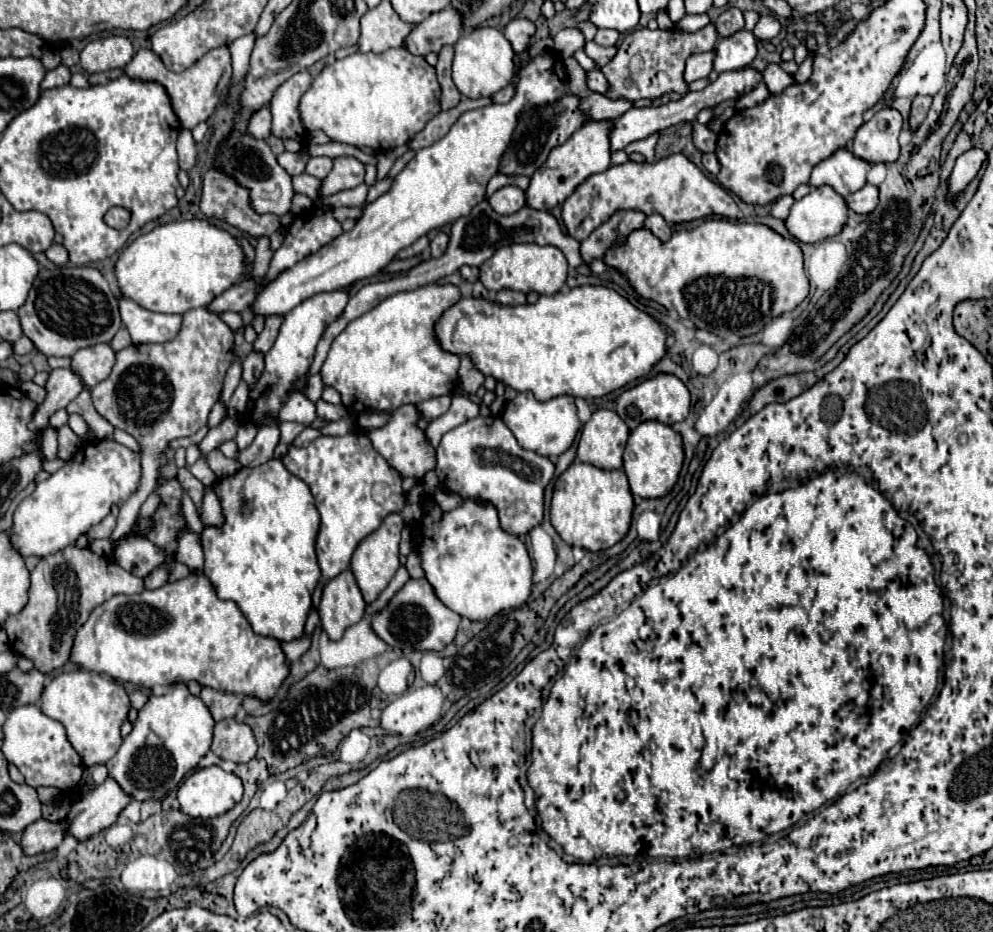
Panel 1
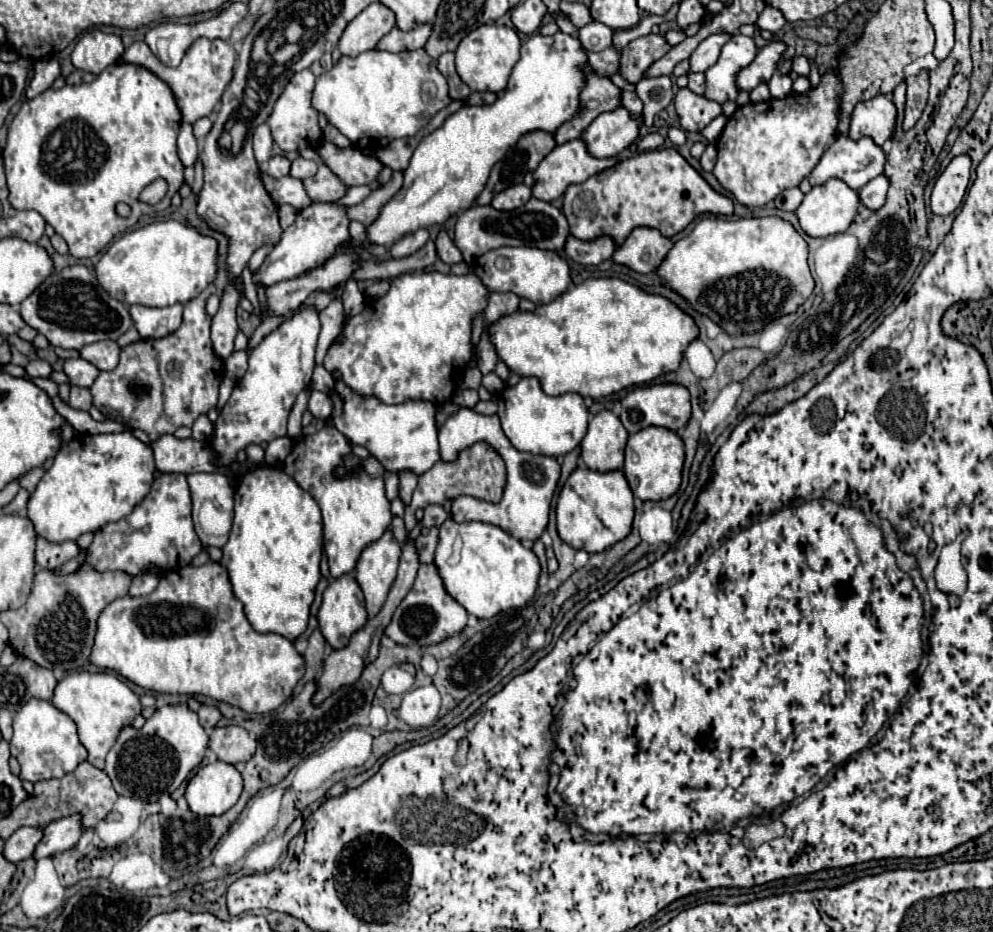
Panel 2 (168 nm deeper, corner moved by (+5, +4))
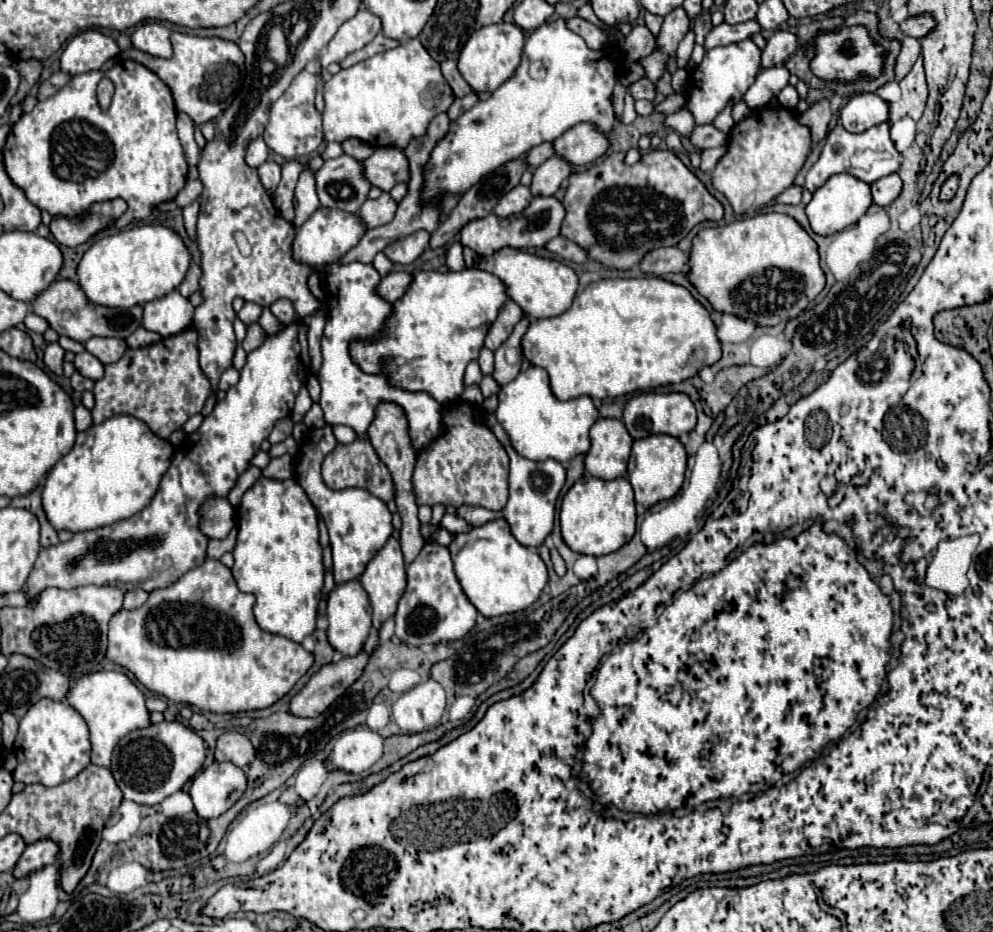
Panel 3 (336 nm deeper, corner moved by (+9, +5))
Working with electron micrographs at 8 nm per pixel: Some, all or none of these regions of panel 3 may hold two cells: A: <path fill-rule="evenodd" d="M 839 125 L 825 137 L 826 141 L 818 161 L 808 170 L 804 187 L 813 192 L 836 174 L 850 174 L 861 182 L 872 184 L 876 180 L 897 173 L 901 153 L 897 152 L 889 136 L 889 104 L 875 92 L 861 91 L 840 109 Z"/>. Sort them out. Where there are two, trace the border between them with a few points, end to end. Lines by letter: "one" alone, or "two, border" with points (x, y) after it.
A: two, border (889, 122), (885, 121), (872, 125), (859, 133), (852, 133), (839, 124)

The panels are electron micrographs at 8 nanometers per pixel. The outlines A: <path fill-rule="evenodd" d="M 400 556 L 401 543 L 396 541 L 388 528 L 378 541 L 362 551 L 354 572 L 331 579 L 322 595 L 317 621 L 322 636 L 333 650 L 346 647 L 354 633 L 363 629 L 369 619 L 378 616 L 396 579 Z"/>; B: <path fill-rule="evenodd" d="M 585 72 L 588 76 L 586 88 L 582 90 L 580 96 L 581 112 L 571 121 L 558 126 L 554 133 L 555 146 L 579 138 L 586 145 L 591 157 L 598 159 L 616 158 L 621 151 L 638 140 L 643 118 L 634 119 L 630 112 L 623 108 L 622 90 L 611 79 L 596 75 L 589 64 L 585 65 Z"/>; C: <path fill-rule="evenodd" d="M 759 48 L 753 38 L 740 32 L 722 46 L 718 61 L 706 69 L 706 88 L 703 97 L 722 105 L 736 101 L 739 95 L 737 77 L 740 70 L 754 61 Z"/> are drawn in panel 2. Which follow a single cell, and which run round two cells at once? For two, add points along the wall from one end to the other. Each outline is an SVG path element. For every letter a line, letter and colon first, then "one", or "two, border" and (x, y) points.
A: two, border (354, 572), (355, 580), (361, 588), (369, 618)
B: two, border (622, 108), (618, 107), (613, 111), (605, 111), (598, 114), (581, 131), (579, 137)
C: one

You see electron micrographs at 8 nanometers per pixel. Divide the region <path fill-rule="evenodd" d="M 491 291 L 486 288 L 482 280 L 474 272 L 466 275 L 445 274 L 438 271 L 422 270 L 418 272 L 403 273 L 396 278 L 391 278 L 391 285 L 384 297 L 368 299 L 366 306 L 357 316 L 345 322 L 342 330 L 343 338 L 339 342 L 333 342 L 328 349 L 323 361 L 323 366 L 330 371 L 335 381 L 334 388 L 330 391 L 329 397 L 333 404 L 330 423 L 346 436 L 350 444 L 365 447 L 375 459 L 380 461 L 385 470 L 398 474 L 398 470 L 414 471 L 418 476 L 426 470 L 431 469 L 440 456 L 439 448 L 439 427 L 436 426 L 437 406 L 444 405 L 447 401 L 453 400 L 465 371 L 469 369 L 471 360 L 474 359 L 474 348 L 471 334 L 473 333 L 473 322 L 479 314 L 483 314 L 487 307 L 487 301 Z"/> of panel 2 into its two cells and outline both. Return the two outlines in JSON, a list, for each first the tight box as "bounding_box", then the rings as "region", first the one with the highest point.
[{"bounding_box":[323,270,491,406],"region":[[[422,270],[391,278],[389,291],[384,297],[368,299],[363,311],[345,322],[343,338],[331,343],[323,366],[330,374],[339,371],[345,384],[355,393],[374,395],[386,404],[424,400],[436,406],[444,405],[453,400],[465,371],[474,359],[473,322],[486,310],[490,294],[491,291],[474,272],[454,275]]]},{"bounding_box":[329,371,441,476],"region":[[[333,371],[332,375],[335,385],[329,394],[333,404],[330,423],[346,436],[350,444],[365,447],[385,470],[396,474],[398,470],[410,470],[420,476],[441,458],[435,403],[411,400],[386,404],[374,395],[355,393],[345,384],[339,371]]]}]

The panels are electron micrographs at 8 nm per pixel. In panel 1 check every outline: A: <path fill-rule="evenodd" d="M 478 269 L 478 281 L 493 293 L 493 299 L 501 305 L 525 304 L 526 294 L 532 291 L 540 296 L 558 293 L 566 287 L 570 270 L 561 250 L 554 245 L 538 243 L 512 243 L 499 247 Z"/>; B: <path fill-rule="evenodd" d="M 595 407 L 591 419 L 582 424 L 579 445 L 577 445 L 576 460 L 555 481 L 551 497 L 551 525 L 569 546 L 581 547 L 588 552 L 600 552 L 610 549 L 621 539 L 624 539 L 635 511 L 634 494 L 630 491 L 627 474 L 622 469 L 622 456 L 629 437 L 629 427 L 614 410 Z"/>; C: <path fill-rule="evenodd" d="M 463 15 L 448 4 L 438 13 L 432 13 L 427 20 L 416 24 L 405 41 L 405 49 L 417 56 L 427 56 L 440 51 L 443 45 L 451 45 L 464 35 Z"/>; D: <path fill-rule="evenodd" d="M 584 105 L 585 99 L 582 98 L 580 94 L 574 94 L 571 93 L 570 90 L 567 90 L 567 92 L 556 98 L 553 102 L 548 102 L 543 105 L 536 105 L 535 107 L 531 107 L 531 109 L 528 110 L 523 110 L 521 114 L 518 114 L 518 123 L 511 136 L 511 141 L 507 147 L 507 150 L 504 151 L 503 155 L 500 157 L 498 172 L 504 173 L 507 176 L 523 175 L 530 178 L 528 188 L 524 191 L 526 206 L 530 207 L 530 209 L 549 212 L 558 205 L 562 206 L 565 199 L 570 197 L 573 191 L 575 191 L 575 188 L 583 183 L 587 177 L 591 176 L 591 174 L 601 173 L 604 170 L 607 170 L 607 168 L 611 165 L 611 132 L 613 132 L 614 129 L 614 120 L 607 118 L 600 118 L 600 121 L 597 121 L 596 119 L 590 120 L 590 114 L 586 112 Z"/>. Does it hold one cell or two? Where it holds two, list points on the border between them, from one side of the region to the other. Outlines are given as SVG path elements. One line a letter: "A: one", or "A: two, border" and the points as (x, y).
A: two, border (493, 293), (503, 288), (520, 290), (526, 293)
B: two, border (576, 460), (588, 462), (599, 468), (621, 469)
C: one
D: two, border (589, 120), (579, 126), (560, 144), (557, 144), (530, 175), (530, 178)

